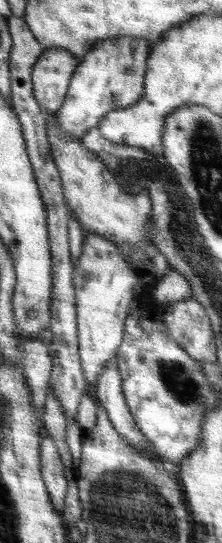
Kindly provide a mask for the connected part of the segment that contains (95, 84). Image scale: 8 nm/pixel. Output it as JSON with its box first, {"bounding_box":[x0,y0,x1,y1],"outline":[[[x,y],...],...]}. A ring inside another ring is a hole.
{"bounding_box":[57,36,149,139],"outline":[[[129,36],[105,40],[93,47],[92,51],[80,60],[72,75],[68,97],[57,112],[60,127],[69,135],[82,139],[82,135],[88,133],[92,127],[98,127],[101,119],[109,112],[137,103],[144,92],[149,55],[149,44],[145,40]]]}

